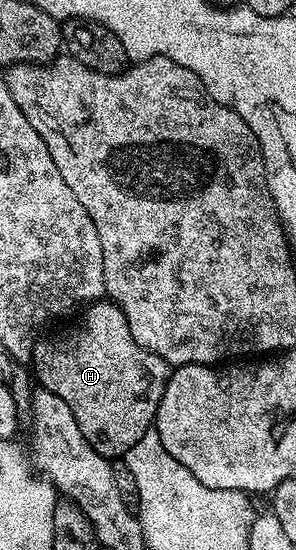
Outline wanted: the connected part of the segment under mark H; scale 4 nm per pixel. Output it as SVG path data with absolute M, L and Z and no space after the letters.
M111 299L92 302L83 313L84 318L65 337L41 336L32 352L30 368L40 380L39 388L58 395L58 399L63 399L66 407L74 411L74 419L78 419L78 428L86 443L90 443L98 455L120 459L130 451L130 447L134 447L134 443L138 443L138 439L142 439L142 435L146 435L148 429L153 428L158 403L162 403L166 391L170 366L165 357L154 355L154 351L146 351L146 347L134 343L126 315L122 315Z

